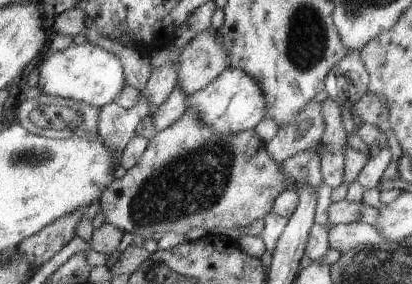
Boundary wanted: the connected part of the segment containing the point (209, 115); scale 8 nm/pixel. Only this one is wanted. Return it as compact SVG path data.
M228 67L209 85L186 97L188 108L192 108L198 119L220 134L253 130L264 117L265 98L261 86L242 69Z

